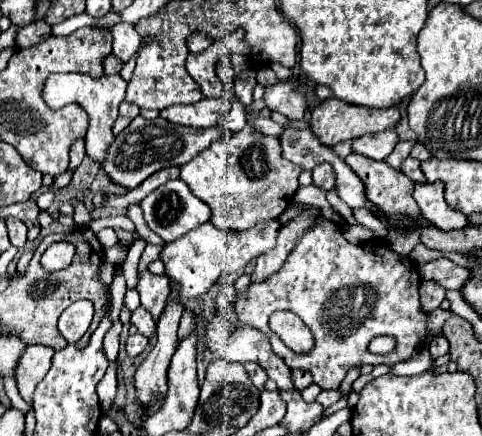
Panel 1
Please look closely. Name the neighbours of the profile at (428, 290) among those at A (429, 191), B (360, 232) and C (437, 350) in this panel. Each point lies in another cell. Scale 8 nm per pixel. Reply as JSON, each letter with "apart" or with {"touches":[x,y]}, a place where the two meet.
{"A":"apart","B":"apart","C":"apart"}

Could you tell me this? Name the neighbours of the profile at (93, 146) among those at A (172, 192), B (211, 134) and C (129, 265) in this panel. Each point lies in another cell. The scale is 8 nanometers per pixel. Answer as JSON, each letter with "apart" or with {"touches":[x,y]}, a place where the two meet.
{"A":"apart","B":{"touches":[106,148]},"C":"apart"}

